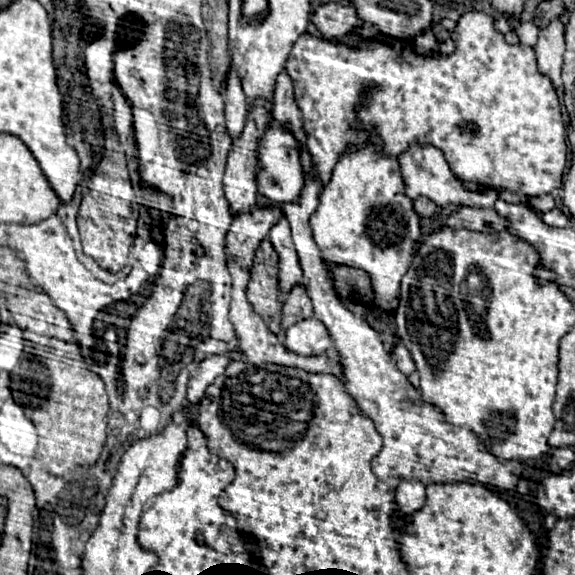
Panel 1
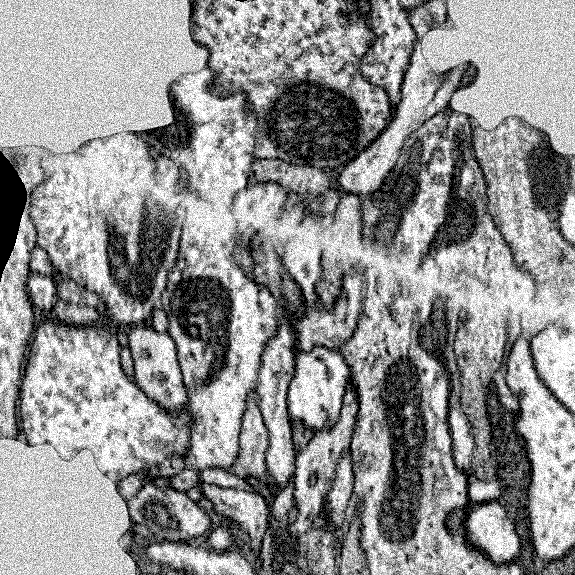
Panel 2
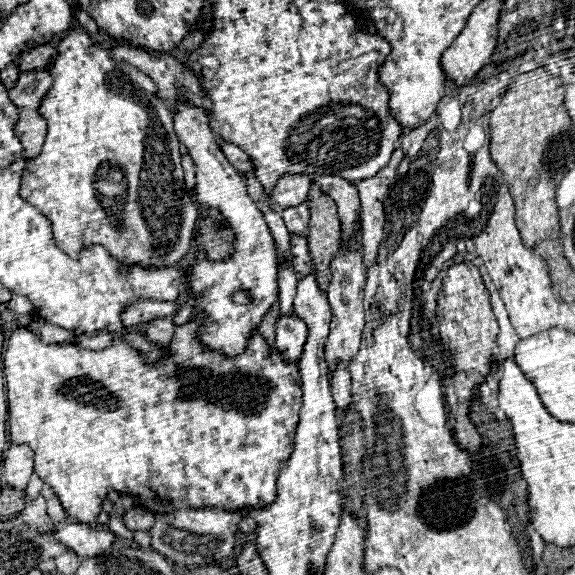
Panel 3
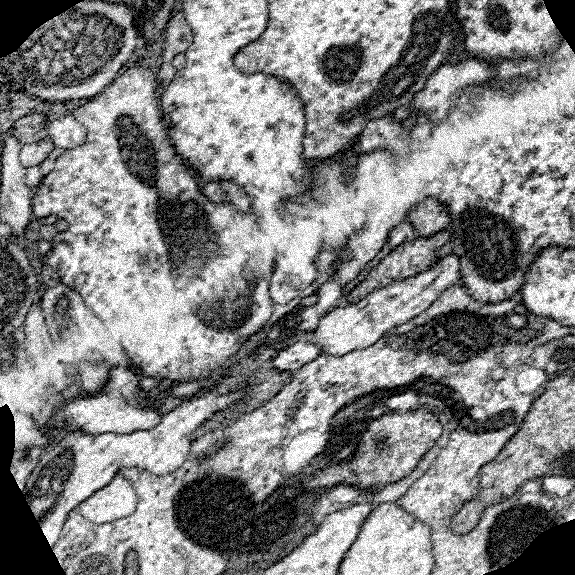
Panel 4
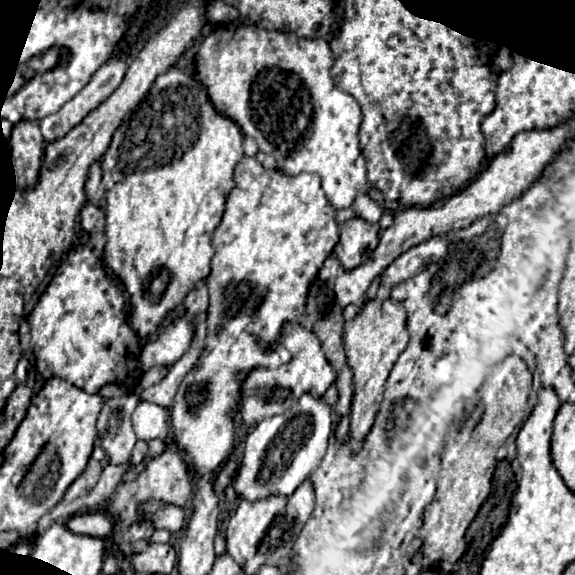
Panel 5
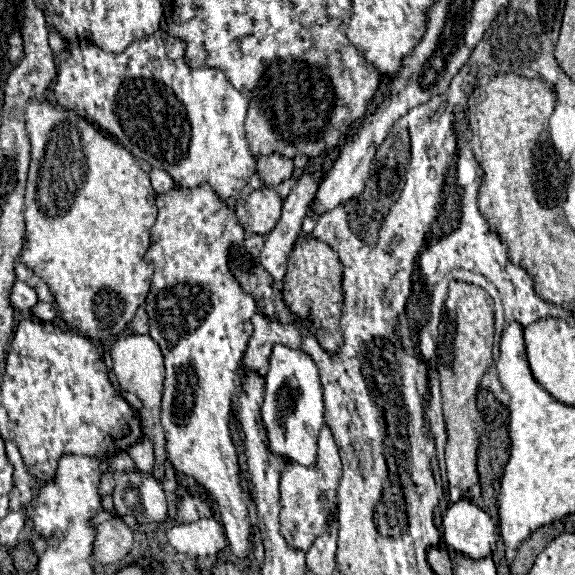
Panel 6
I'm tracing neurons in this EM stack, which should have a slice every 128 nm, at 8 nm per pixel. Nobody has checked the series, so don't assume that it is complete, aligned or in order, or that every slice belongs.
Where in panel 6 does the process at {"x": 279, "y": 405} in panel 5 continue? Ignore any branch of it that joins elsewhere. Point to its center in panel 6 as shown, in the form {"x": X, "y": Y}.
{"x": 268, "y": 334}

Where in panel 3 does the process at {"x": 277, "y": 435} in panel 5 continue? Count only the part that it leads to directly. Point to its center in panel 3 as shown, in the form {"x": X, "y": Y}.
{"x": 291, "y": 335}

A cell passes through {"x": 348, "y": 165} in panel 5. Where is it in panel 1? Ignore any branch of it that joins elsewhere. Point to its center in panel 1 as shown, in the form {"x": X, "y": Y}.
{"x": 419, "y": 444}

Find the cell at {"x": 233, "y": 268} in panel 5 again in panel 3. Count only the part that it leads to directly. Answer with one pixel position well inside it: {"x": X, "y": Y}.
{"x": 253, "y": 266}

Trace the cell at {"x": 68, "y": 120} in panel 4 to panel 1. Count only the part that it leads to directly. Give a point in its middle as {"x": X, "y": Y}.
{"x": 550, "y": 48}

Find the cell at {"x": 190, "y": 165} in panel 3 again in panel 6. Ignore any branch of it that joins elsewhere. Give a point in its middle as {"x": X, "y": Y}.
{"x": 162, "y": 182}

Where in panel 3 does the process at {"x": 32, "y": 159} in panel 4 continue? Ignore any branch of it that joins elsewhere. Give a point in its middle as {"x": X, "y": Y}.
{"x": 34, "y": 513}

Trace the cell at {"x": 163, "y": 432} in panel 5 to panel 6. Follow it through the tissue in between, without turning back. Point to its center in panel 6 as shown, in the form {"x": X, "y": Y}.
{"x": 143, "y": 454}

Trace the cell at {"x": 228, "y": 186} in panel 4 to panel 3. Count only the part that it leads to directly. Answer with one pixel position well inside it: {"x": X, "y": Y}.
{"x": 144, "y": 312}

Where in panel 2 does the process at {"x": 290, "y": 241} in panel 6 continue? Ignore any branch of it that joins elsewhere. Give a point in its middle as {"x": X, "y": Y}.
{"x": 302, "y": 253}

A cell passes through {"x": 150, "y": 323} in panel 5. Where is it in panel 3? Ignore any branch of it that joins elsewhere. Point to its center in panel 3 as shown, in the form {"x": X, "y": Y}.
{"x": 111, "y": 133}

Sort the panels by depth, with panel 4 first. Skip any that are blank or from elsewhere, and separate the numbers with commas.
4, 3, 1, 2, 6, 5

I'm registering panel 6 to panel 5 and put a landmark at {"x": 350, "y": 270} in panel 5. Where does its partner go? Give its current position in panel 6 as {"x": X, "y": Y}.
{"x": 269, "y": 243}

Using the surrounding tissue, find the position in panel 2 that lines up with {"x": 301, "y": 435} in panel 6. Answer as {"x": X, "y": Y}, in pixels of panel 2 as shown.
{"x": 316, "y": 442}

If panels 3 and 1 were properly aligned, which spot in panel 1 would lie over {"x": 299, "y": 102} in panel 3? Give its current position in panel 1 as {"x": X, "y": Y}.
{"x": 300, "y": 441}

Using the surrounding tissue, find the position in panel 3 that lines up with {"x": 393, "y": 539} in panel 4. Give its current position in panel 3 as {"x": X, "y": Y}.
{"x": 548, "y": 363}

